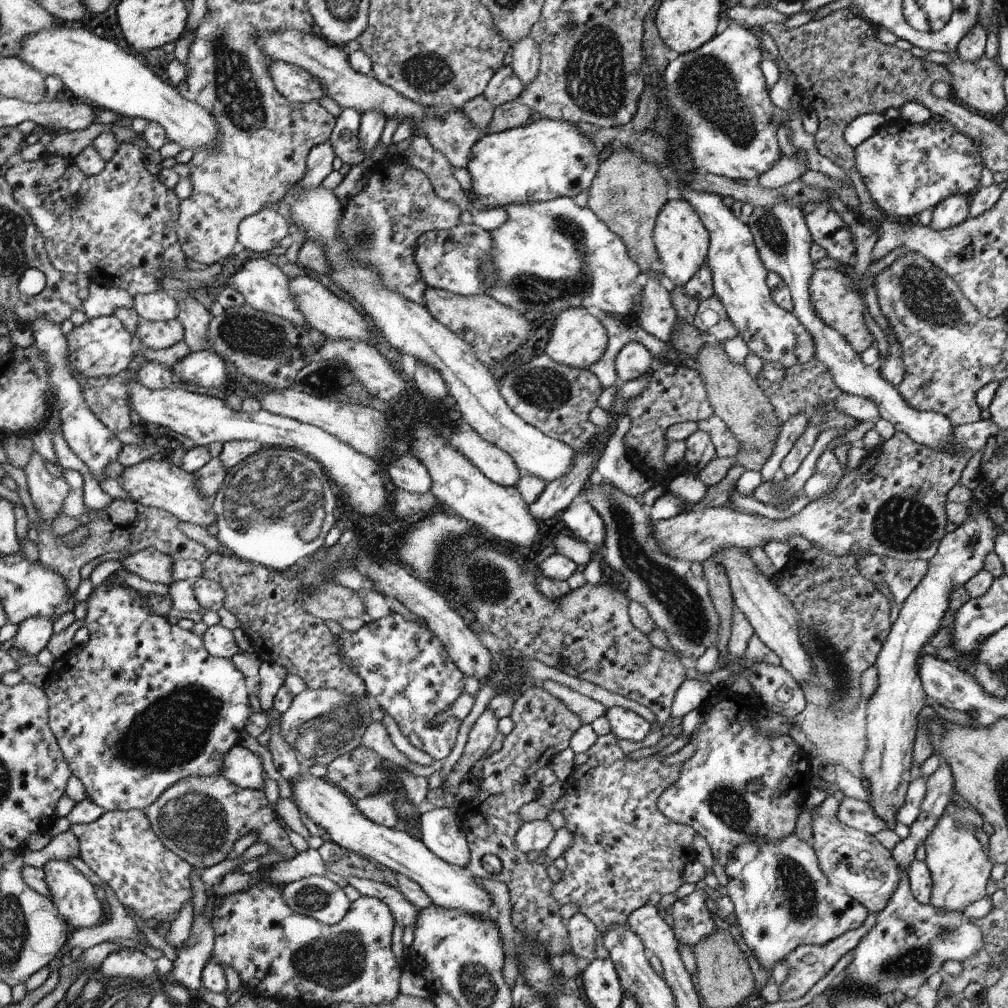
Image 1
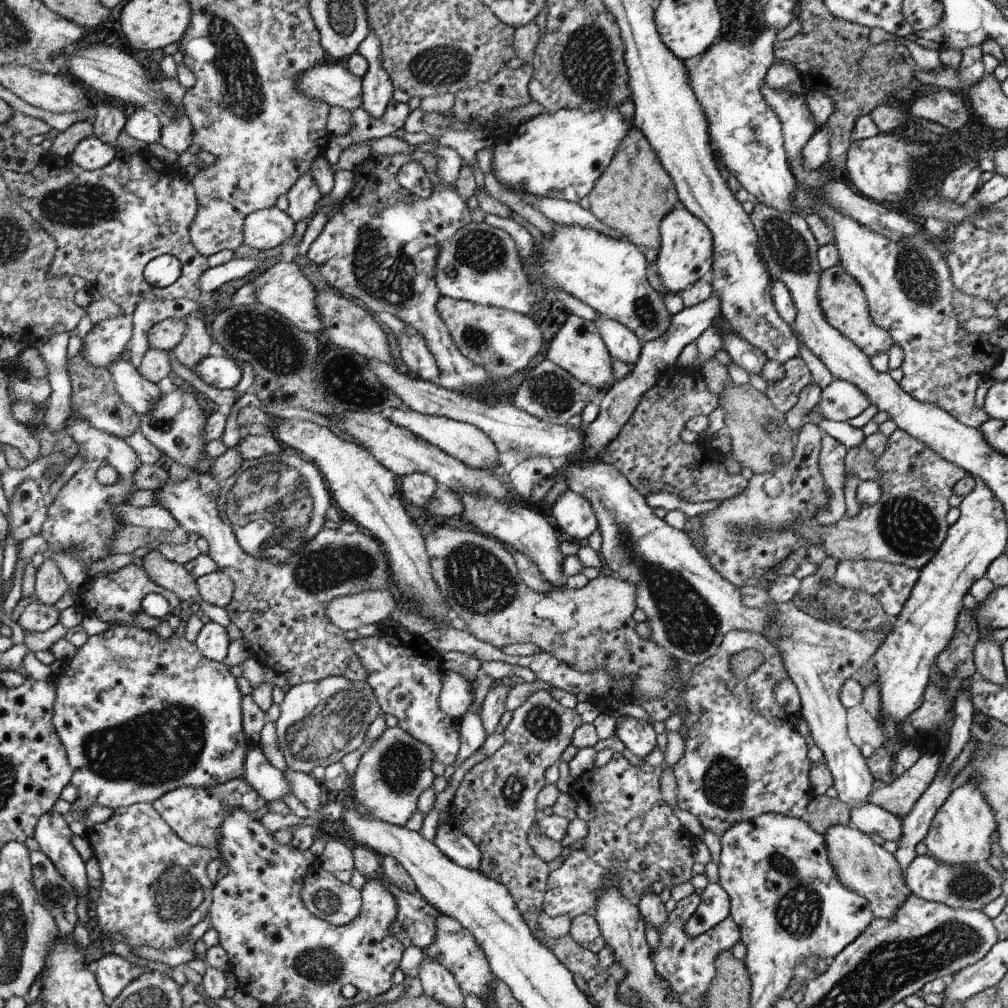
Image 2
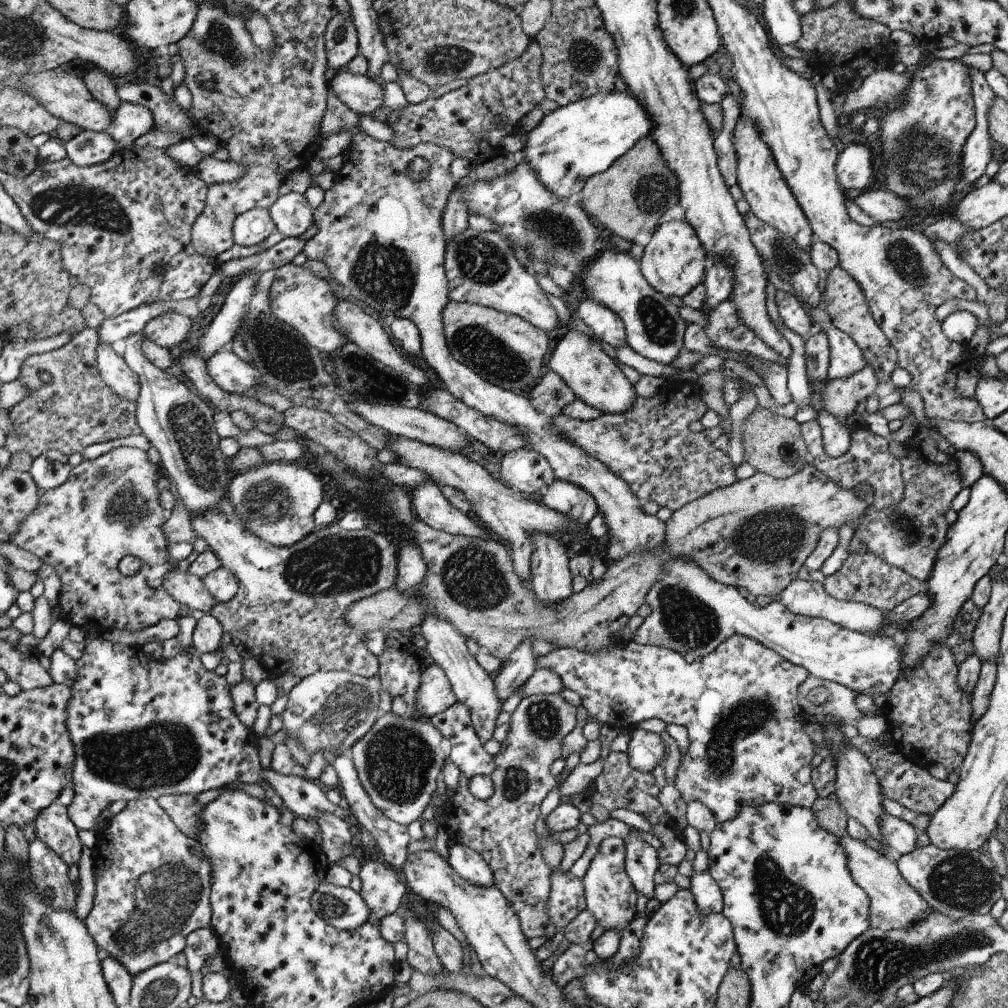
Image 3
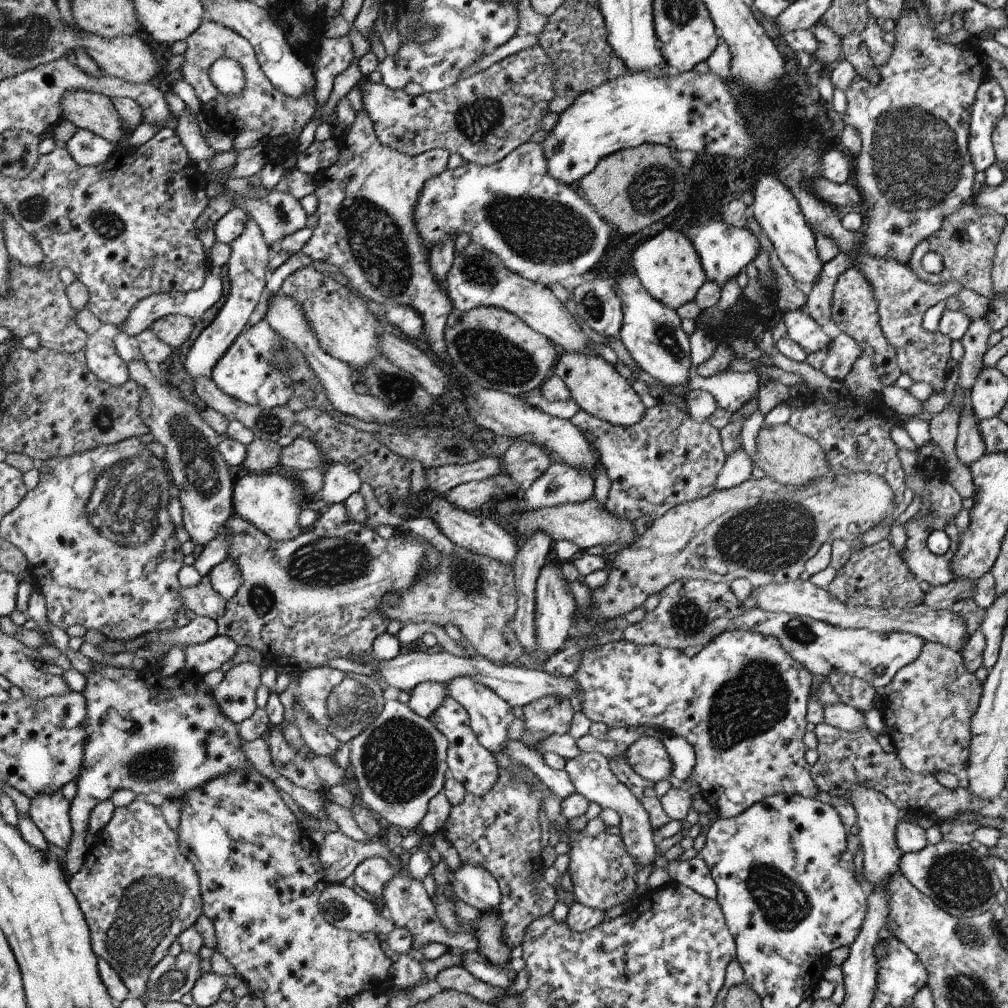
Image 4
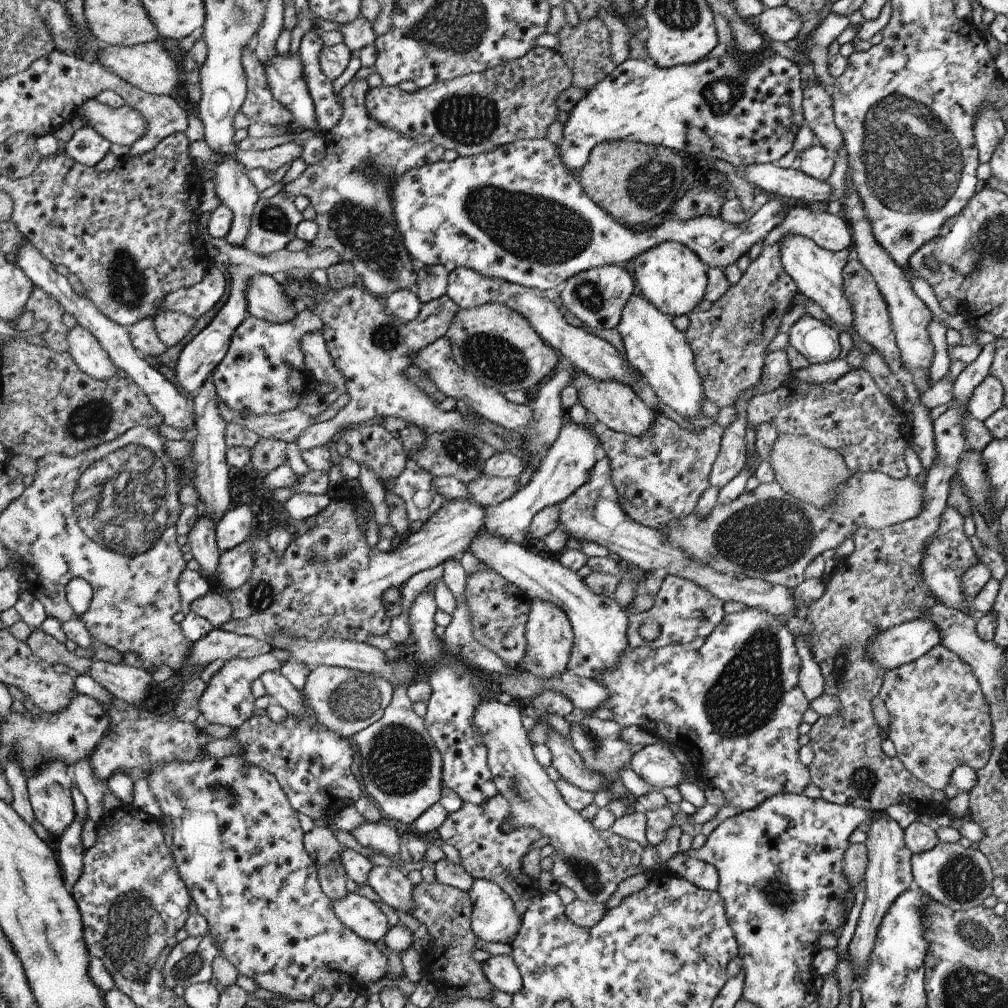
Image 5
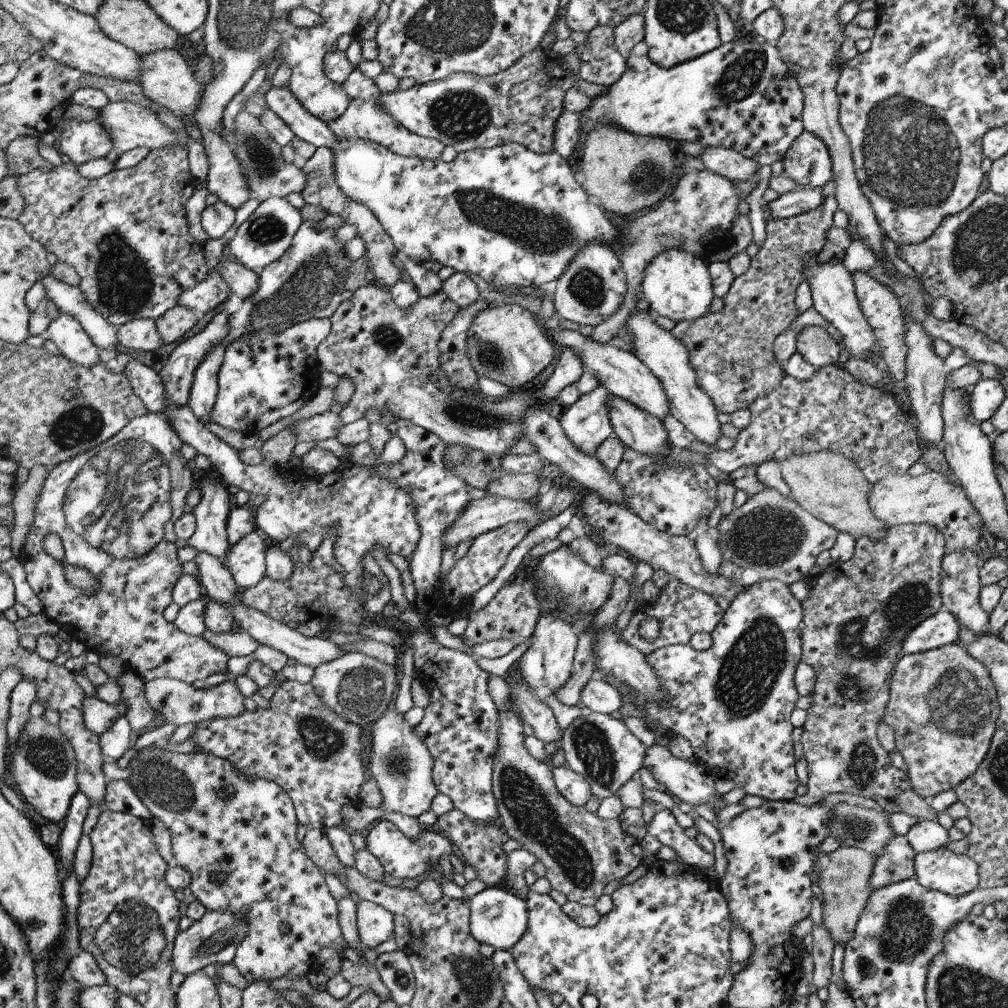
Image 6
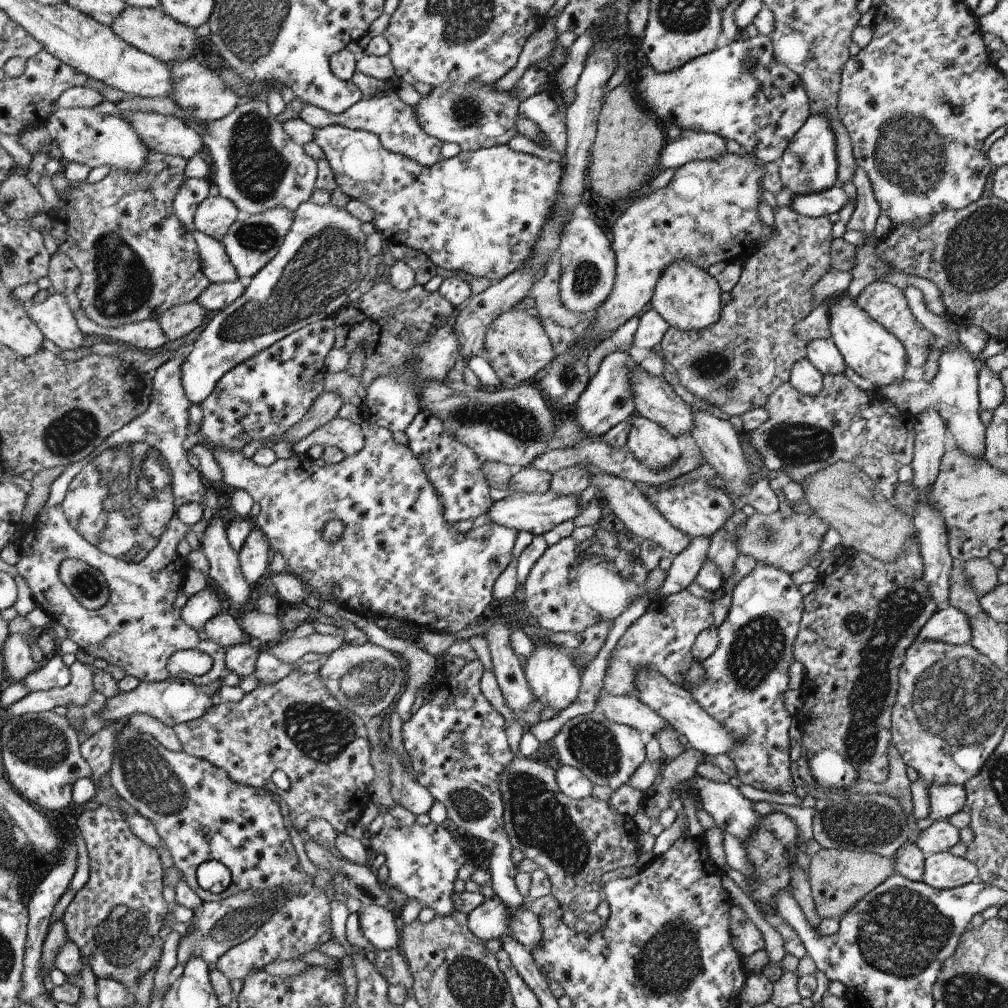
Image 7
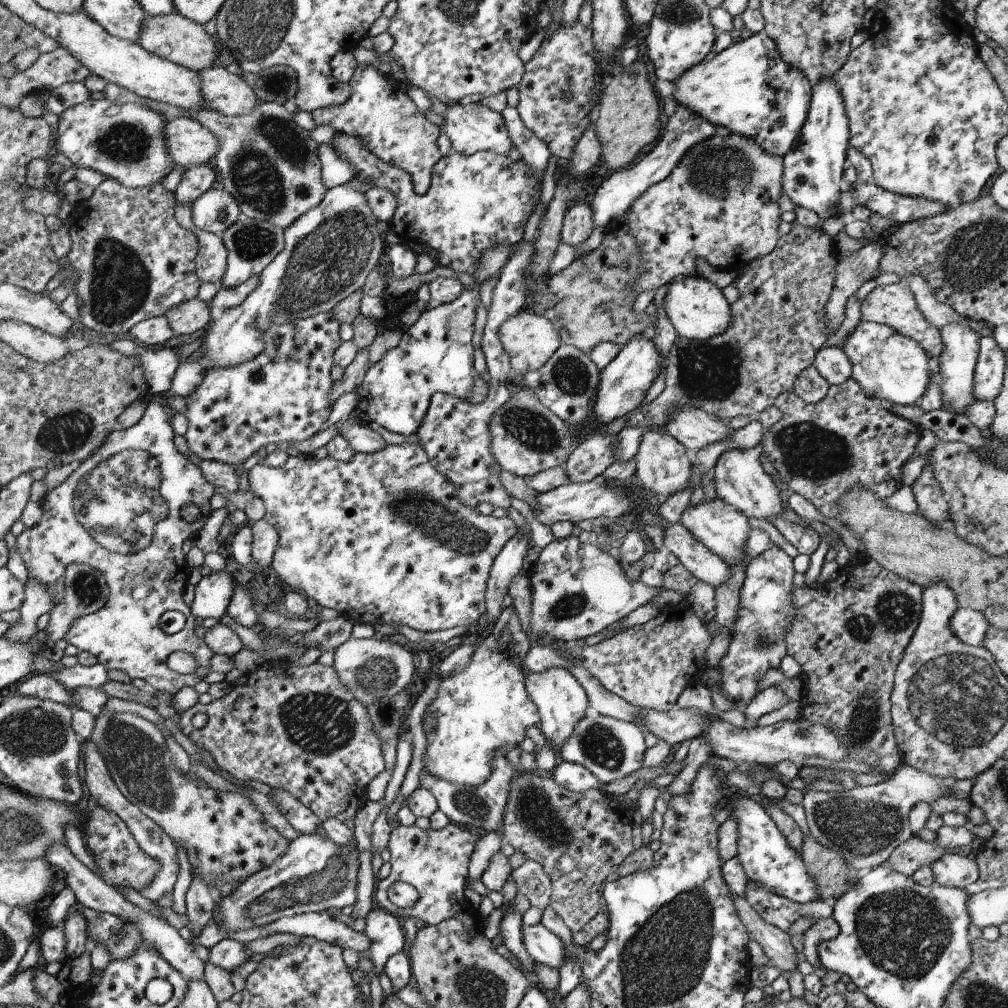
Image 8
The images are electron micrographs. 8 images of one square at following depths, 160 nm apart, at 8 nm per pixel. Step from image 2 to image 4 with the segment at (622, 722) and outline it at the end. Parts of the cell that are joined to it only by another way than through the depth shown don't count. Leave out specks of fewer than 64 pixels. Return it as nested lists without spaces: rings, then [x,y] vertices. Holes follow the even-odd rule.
[[[661,735],[640,736],[632,746],[623,750],[628,765],[639,776],[654,784],[671,776],[672,760],[666,753]]]

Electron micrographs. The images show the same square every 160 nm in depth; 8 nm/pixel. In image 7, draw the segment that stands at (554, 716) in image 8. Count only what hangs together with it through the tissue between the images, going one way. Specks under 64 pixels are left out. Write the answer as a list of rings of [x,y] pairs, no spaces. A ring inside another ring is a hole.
[[[554,643],[536,645],[523,663],[528,686],[532,689],[533,695],[537,696],[546,707],[552,707],[558,714],[576,700],[582,670],[574,664],[567,649]]]

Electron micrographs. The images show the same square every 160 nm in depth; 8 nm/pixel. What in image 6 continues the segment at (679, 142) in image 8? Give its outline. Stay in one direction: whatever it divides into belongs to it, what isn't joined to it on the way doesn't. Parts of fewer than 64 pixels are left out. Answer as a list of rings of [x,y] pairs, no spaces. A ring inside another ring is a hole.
[[[704,147],[701,160],[708,171],[719,174],[733,183],[739,180],[758,182],[756,172],[761,165],[732,149]]]

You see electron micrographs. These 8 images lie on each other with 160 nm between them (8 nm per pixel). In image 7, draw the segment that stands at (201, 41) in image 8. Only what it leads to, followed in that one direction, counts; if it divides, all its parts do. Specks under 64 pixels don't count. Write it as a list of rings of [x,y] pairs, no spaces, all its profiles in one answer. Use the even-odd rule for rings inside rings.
[[[127,6],[124,12],[112,21],[110,28],[122,40],[127,41],[128,44],[135,45],[137,49],[165,63],[170,61],[183,61],[192,57],[194,42],[197,39],[194,36],[194,29],[176,22],[160,6],[156,8]]]

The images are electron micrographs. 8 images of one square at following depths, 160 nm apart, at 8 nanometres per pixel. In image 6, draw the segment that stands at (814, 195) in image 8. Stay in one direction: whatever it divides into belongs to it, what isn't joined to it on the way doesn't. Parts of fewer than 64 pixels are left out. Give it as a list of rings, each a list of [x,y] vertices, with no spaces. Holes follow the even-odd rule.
[[[804,131],[787,150],[782,174],[804,188],[823,187],[833,178],[828,147],[820,137]]]

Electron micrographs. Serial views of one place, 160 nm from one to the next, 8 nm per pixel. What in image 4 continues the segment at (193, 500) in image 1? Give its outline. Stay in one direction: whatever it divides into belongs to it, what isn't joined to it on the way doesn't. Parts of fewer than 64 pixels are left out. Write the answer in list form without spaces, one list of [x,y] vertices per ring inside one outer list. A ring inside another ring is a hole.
[[[335,503],[325,514],[317,518],[314,523],[314,528],[312,528],[310,532],[306,532],[303,536],[298,536],[296,539],[288,542],[271,540],[271,538],[263,534],[256,525],[248,522],[240,515],[232,514],[229,520],[225,522],[224,530],[226,529],[229,535],[227,538],[228,555],[233,556],[239,566],[240,573],[242,573],[243,576],[243,587],[239,589],[238,594],[236,594],[234,598],[227,601],[227,609],[224,615],[215,620],[217,623],[217,635],[225,635],[229,638],[233,638],[236,644],[246,645],[258,650],[264,654],[264,656],[270,656],[272,660],[282,657],[296,658],[298,662],[306,662],[309,669],[325,666],[330,660],[334,660],[334,658],[345,658],[354,661],[362,652],[368,654],[368,656],[373,654],[372,648],[374,647],[375,641],[383,635],[384,632],[387,632],[390,623],[390,618],[386,618],[386,616],[378,610],[380,604],[383,603],[383,597],[386,595],[386,592],[408,590],[418,579],[419,568],[423,568],[427,565],[424,545],[421,542],[411,536],[400,533],[396,533],[391,538],[388,538],[388,540],[382,539],[382,536],[379,536],[375,531],[370,530],[370,528],[362,526],[362,524],[358,524],[358,522],[352,522],[352,520],[348,518],[345,503]]]

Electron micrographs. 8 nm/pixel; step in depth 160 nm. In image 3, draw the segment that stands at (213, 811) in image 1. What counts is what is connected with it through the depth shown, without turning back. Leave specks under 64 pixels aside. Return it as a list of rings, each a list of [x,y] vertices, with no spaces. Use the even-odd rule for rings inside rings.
[[[163,795],[158,798],[164,812],[168,813],[180,832],[194,838],[199,834],[200,815],[203,814],[206,805],[196,801],[193,795]]]

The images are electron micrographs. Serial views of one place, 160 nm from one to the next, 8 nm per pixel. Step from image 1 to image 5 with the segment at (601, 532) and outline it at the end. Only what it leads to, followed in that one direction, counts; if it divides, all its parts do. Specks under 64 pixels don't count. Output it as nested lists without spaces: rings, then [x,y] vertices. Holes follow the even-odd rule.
[[[588,413],[588,416],[589,422],[586,425],[568,423],[562,426],[558,438],[541,460],[540,466],[533,472],[528,484],[521,487],[508,500],[487,507],[484,522],[487,522],[488,531],[520,543],[526,538],[535,514],[543,508],[558,505],[585,484],[601,454],[599,434],[602,427],[593,414]]]

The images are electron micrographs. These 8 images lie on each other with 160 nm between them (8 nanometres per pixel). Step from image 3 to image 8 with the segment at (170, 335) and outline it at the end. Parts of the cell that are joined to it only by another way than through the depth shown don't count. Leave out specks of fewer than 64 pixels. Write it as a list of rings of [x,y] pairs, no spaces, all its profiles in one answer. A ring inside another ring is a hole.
[[[197,296],[189,301],[177,304],[166,314],[175,336],[188,336],[211,324],[210,306],[208,302]]]

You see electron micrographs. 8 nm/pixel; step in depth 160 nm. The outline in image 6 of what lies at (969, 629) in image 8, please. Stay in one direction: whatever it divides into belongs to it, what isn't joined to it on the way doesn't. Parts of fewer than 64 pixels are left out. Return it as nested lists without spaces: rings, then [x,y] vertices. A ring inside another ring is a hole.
[[[941,608],[908,632],[901,642],[901,656],[956,644],[959,640],[960,625],[951,612]]]

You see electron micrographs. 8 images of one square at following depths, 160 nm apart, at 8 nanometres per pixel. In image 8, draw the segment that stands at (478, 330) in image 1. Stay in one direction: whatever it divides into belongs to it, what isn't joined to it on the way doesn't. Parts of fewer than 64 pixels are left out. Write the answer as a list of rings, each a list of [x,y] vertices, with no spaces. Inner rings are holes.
[[[529,308],[522,309],[508,320],[505,320],[500,325],[498,336],[511,360],[511,378],[516,373],[520,373],[522,376],[527,372],[542,368],[561,345],[555,326],[545,316],[536,314]]]

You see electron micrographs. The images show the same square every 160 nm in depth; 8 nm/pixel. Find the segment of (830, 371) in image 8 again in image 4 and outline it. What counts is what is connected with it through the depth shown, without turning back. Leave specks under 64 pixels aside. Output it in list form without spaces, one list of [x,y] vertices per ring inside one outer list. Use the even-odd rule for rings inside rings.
[[[805,310],[787,311],[782,314],[782,319],[788,329],[787,338],[796,342],[807,355],[828,350],[832,338]]]

